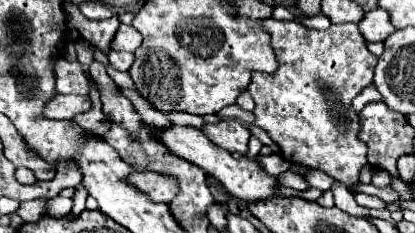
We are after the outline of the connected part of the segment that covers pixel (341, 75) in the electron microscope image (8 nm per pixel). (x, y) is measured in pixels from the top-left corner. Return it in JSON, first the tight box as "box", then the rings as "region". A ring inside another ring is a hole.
{"box":[249,20,377,186],"region":[[[267,20],[263,22],[271,34],[271,46],[279,60],[279,70],[269,78],[269,74],[253,72],[249,84],[249,94],[255,100],[255,126],[265,130],[281,148],[283,158],[295,164],[305,164],[309,168],[323,170],[345,186],[359,182],[359,174],[367,164],[367,144],[357,138],[359,134],[359,114],[353,110],[353,98],[373,82],[373,70],[377,66],[377,56],[367,50],[367,40],[359,32],[357,24],[331,24],[327,30],[311,30],[295,20]]]}

